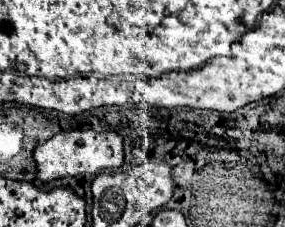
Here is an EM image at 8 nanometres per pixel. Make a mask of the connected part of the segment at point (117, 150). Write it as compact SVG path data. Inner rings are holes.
M69 130L53 136L51 140L39 144L33 150L33 160L37 166L37 180L43 184L67 176L93 176L103 170L113 170L123 164L123 140L117 132L95 132L95 130Z

